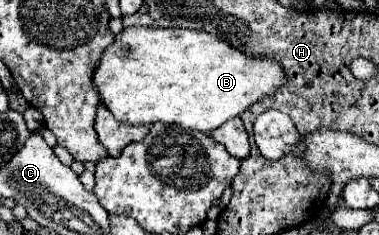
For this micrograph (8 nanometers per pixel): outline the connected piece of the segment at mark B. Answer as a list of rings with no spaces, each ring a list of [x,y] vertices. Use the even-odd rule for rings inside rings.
[[[126,27],[104,51],[100,63],[94,69],[92,83],[100,97],[100,103],[104,103],[104,107],[122,123],[152,125],[156,121],[162,121],[210,133],[224,121],[238,117],[258,99],[280,89],[286,83],[286,73],[278,63],[274,63],[274,59],[254,59],[252,55],[234,49],[226,41],[206,31]]]

